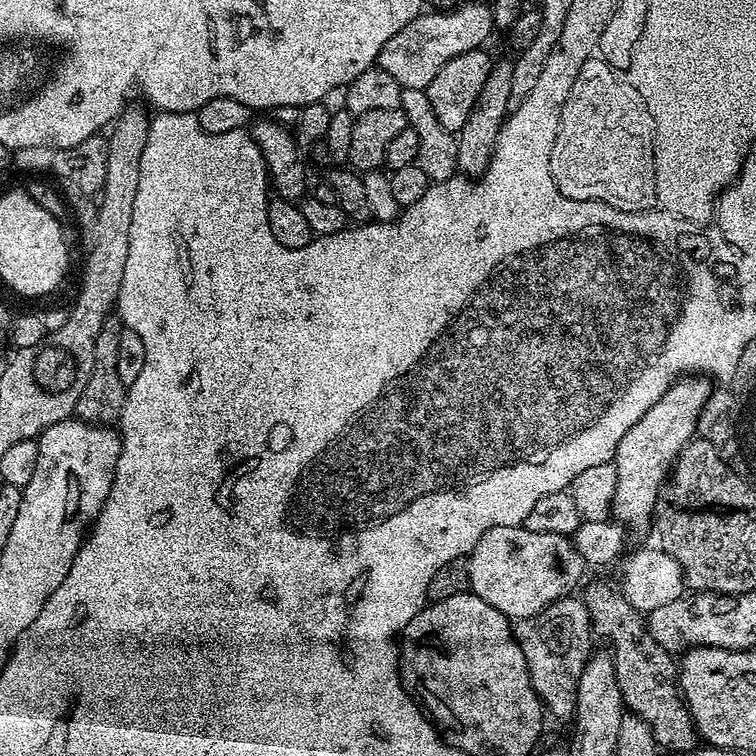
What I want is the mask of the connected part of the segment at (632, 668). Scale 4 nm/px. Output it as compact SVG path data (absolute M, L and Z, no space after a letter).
M589 579L582 587L580 599L590 614L593 633L597 636L608 636L610 640L610 655L615 663L615 677L618 678L618 688L623 696L625 709L642 718L651 728L657 747L672 752L691 753L699 743L699 732L692 721L687 705L679 694L678 664L673 653L665 650L661 644L649 634L645 615L629 604L623 593L616 593L604 580Z

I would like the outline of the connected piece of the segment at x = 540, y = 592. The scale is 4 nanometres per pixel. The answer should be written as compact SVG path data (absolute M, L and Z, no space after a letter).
M494 526L494 530L486 530L466 563L470 591L513 622L530 618L569 595L572 587L585 579L586 571L582 554L578 554L569 537L538 534L523 526Z

